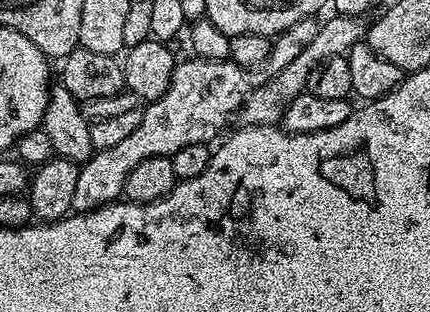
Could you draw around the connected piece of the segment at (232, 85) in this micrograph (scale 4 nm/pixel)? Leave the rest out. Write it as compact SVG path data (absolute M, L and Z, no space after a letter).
M188 59L174 67L165 93L157 100L146 103L143 122L139 122L139 126L135 126L127 138L123 138L116 146L96 149L91 159L80 165L73 212L93 212L104 204L120 201L127 174L131 174L131 170L135 170L143 158L172 158L175 150L183 146L216 141L226 131L225 123L240 113L247 97L263 82L260 71L240 68L230 59Z

